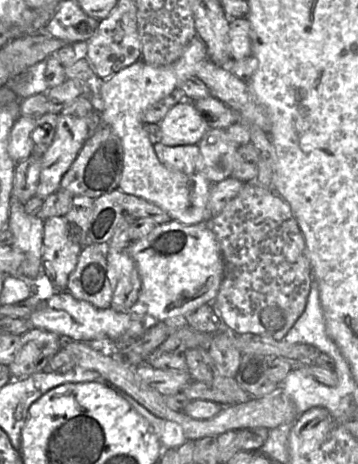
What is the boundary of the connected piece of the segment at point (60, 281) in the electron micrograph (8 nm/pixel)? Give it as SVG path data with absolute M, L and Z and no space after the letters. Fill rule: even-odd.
M64 216L44 221L42 273L58 291L66 290L68 277L75 269L81 245L69 234L69 223Z

